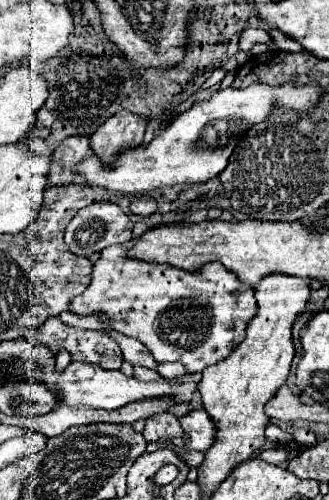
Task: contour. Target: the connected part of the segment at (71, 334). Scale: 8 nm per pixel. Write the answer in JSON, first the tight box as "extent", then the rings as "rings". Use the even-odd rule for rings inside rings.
{"extent":[29,318,121,370],"rings":[[[49,318],[39,330],[33,330],[29,340],[49,346],[53,352],[65,348],[73,360],[93,362],[107,370],[121,368],[121,350],[117,342],[95,330],[81,330],[63,324],[59,318]]]}

